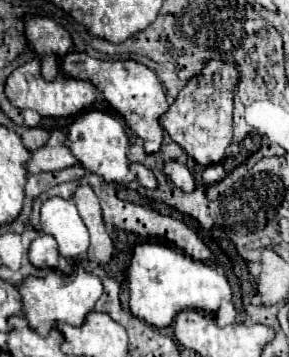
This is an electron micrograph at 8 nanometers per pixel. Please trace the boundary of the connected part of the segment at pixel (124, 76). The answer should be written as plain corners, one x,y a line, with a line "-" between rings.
69,52
61,58
59,68
69,78
89,80
97,92
125,118
129,128
143,140
143,148
147,154
153,154
161,148
163,142
163,128
159,126
159,118
167,112
169,104
165,100
163,84
159,82
157,74
147,66
135,60
97,60
85,52

